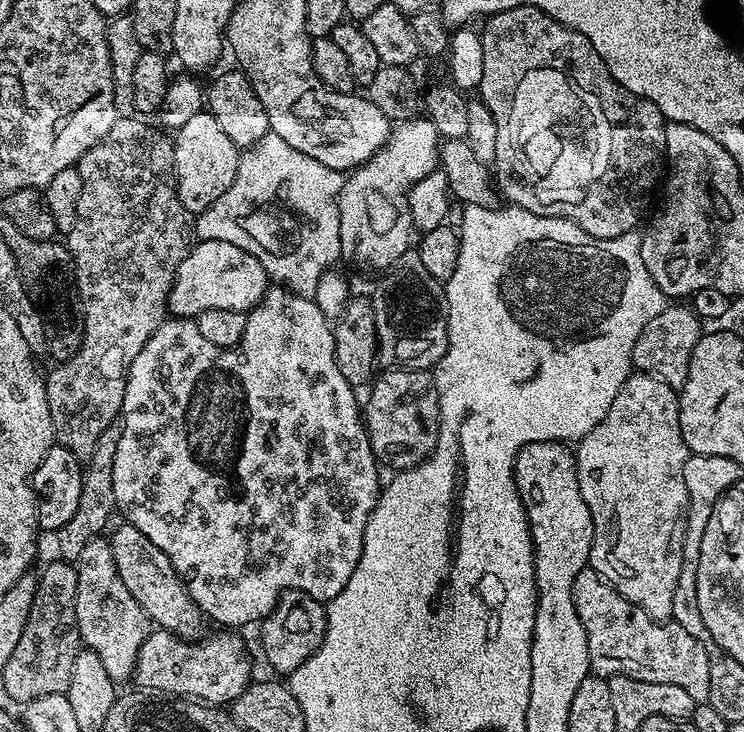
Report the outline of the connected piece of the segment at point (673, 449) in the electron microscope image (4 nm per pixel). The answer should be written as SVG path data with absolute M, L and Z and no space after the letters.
M637 371L628 377L628 381L618 390L618 398L614 398L614 406L606 410L606 418L590 430L575 445L576 473L578 474L578 490L582 490L582 499L590 510L590 518L594 522L594 534L590 546L590 558L588 563L603 580L608 581L613 588L621 592L632 604L637 604L647 616L661 622L667 621L672 615L672 603L674 602L674 586L678 586L678 570L682 570L682 538L684 537L684 525L688 515L688 491L686 482L682 478L682 466L686 466L689 458L688 447L682 438L680 429L680 402L677 389L672 388L664 380L657 376L651 376L649 372Z

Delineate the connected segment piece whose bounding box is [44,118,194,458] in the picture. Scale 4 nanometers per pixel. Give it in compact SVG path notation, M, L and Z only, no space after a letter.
M118 118L114 126L110 126L110 134L86 150L78 165L82 174L82 194L78 198L74 226L66 234L66 243L74 261L84 337L79 337L79 348L68 361L57 363L56 369L47 373L44 385L55 443L66 446L66 450L81 458L94 454L102 430L117 423L126 394L128 368L154 330L166 319L168 295L176 271L194 243L193 221L176 193L173 137L159 127L151 128L144 120L147 119Z

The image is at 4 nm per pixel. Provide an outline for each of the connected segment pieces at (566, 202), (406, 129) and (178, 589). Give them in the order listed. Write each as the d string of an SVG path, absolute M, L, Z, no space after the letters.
M518 6L510 10L496 12L493 16L483 21L484 30L479 33L483 51L482 80L478 89L479 99L490 110L494 116L494 126L498 128L498 142L496 143L496 159L494 161L494 184L499 195L504 196L509 205L524 208L539 216L560 216L564 220L572 220L586 234L594 238L609 240L618 238L622 234L633 231L640 219L645 219L644 211L648 208L648 195L656 188L656 179L661 179L662 169L666 164L664 147L666 146L666 130L664 115L654 106L654 102L643 100L636 96L626 86L622 86L610 74L606 62L590 46L590 42L582 34L578 34L573 28L567 28L564 24L548 16L546 13L534 6Z
M413 118L397 123L388 133L388 141L366 163L353 168L344 177L344 185L338 194L338 234L340 254L346 261L360 268L373 268L377 274L391 268L392 263L410 250L408 244L414 235L408 195L416 183L435 173L440 163L442 137L426 118Z
M127 522L117 523L111 529L110 543L114 554L114 566L118 566L118 574L122 582L126 582L126 590L134 594L134 602L146 610L149 621L157 629L172 632L181 640L195 641L201 635L200 620L202 613L190 598L184 585L184 579L174 570L170 558L142 530Z

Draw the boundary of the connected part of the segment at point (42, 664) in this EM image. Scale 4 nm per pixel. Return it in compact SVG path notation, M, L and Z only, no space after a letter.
M53 558L39 573L34 590L34 606L30 606L30 618L26 618L26 630L18 638L18 647L10 654L6 670L2 674L4 692L20 706L32 700L46 698L46 694L67 693L70 674L74 670L74 658L82 650L76 599L78 598L78 574L75 563Z

